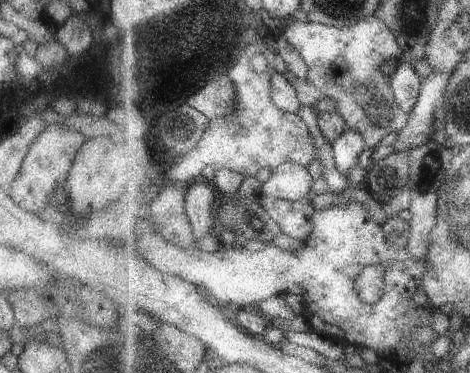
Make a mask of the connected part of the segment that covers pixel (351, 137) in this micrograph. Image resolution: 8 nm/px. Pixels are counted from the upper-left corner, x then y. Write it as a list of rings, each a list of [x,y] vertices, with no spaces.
[[[350,127],[333,145],[338,168],[342,174],[350,176],[350,172],[360,164],[360,156],[366,152],[366,139]]]

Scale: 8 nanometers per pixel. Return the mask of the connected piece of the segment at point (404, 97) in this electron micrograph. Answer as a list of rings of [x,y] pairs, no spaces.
[[[408,57],[398,58],[396,70],[390,76],[393,89],[397,95],[398,102],[408,111],[412,112],[418,98],[421,97],[423,79],[416,72],[414,61]]]

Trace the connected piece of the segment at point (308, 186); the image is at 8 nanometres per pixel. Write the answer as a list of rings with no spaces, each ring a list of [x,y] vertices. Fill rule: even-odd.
[[[286,163],[263,183],[260,197],[274,197],[298,201],[308,199],[314,190],[314,176],[310,174],[307,166],[300,163]]]

